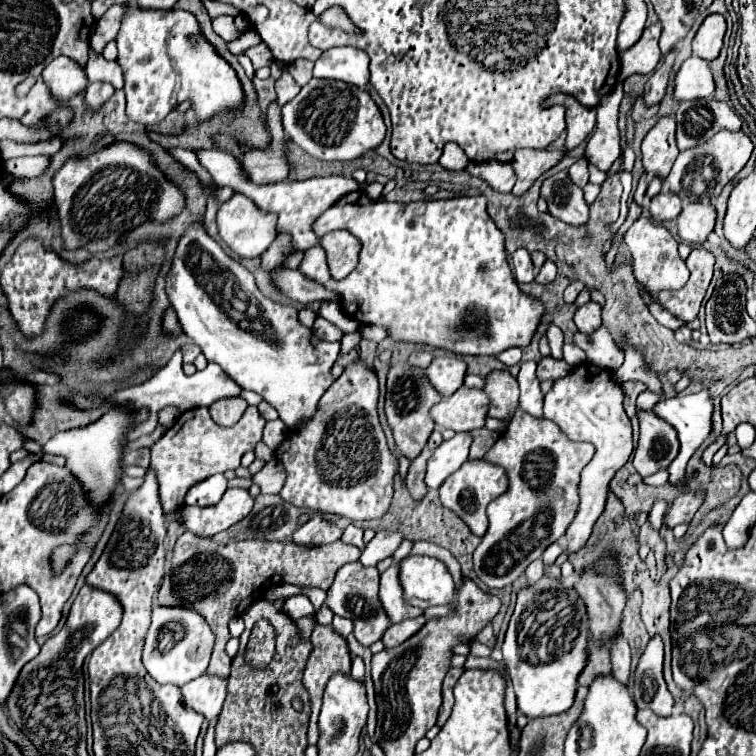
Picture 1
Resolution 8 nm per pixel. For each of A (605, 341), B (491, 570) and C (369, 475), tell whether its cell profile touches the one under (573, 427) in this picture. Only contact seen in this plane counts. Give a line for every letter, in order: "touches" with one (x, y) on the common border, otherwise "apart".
A: touches (598, 366)
B: touches (582, 468)
C: apart

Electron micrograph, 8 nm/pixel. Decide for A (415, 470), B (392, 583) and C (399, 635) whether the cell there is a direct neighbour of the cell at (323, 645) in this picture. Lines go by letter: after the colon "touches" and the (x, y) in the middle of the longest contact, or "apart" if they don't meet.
A: apart
B: apart
C: apart

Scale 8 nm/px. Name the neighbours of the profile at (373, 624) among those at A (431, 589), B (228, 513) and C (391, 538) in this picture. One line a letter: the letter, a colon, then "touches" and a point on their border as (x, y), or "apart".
A: apart
B: apart
C: touches (366, 565)

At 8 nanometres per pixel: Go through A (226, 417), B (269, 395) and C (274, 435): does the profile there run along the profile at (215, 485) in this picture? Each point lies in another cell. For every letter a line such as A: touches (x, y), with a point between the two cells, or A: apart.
A: apart
B: apart
C: apart

